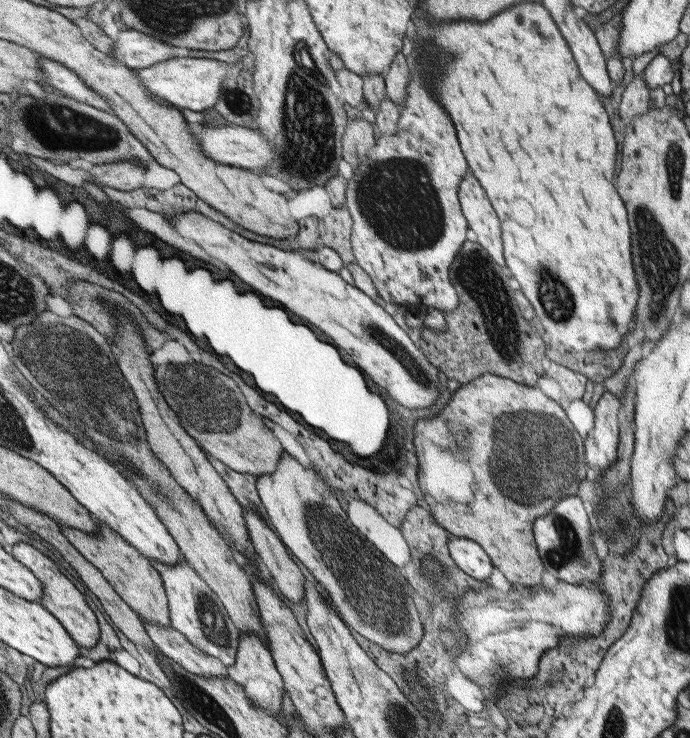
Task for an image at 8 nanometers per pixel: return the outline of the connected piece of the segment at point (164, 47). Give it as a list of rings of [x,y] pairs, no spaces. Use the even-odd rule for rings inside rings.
[[[127,29],[119,33],[113,42],[114,53],[111,55],[129,68],[149,68],[164,60],[182,56],[185,50],[177,46],[159,42],[141,31]]]

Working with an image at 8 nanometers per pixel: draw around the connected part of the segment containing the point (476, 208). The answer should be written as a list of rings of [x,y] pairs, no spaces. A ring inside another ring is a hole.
[[[469,174],[465,180],[461,180],[460,203],[465,210],[465,216],[469,216],[469,230],[473,230],[476,243],[499,264],[503,266],[503,252],[501,252],[501,232],[499,232],[499,220],[479,186],[479,182]]]

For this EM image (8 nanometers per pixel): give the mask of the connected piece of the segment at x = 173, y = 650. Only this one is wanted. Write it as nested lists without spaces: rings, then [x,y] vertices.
[[[143,620],[154,644],[167,657],[184,666],[191,674],[204,677],[227,677],[227,665],[189,644],[187,636],[176,628]]]

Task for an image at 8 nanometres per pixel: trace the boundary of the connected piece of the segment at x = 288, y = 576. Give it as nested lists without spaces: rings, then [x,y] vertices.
[[[245,510],[249,540],[253,543],[255,555],[261,560],[268,577],[273,578],[274,586],[285,598],[298,603],[303,598],[303,576],[297,564],[289,558],[285,544],[267,528],[267,523],[261,520],[253,510]]]

